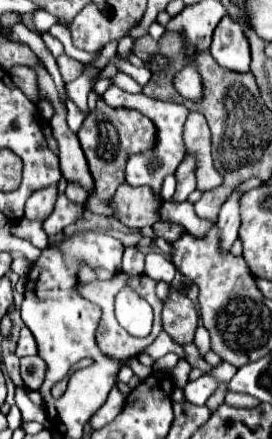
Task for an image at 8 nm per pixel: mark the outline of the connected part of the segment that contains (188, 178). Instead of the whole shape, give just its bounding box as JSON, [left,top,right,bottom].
[173,155,195,201]

